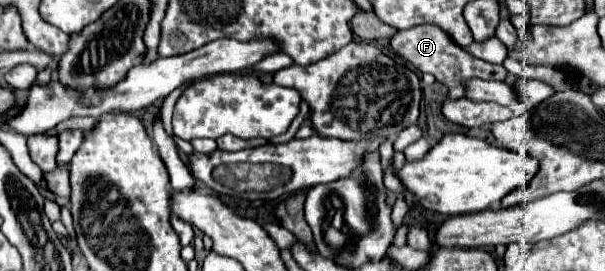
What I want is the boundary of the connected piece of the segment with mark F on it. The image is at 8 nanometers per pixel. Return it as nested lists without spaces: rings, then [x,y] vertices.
[[[421,24],[409,30],[401,30],[391,38],[391,48],[405,60],[409,60],[415,68],[421,72],[433,74],[439,82],[451,86],[457,86],[463,80],[469,78],[483,78],[483,80],[501,80],[501,64],[491,64],[485,60],[479,60],[471,54],[467,54],[461,46],[457,46],[441,28],[435,24]]]

